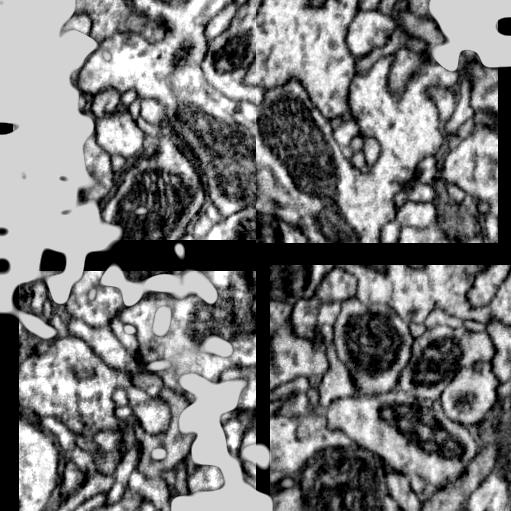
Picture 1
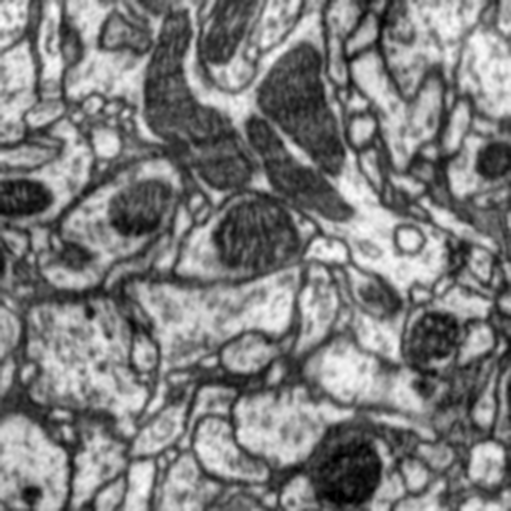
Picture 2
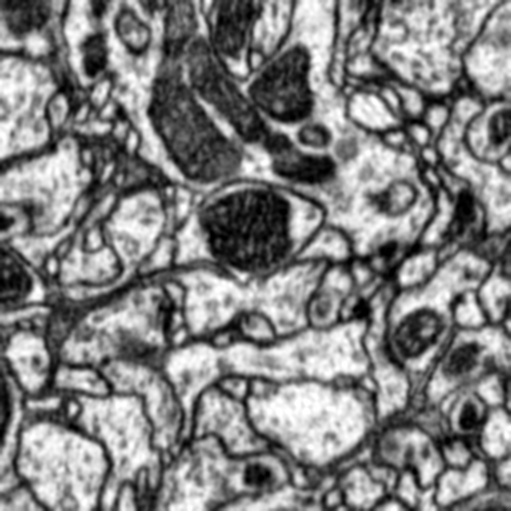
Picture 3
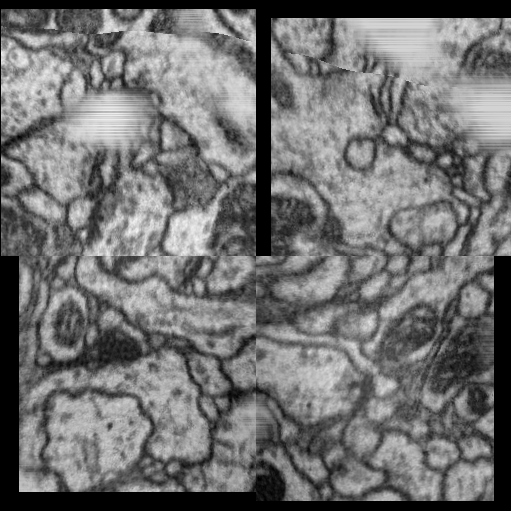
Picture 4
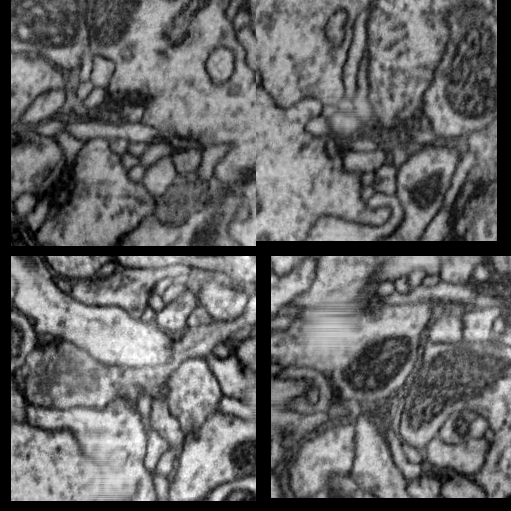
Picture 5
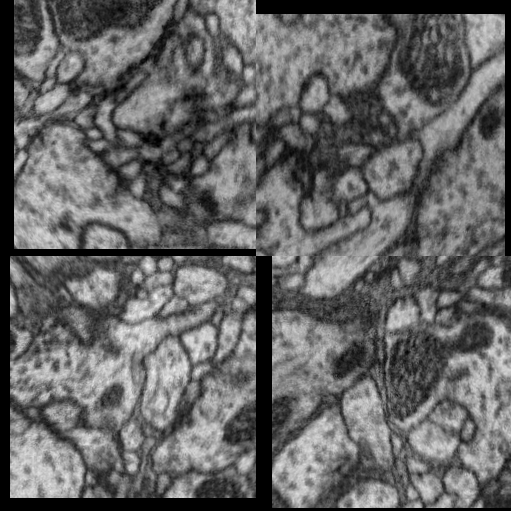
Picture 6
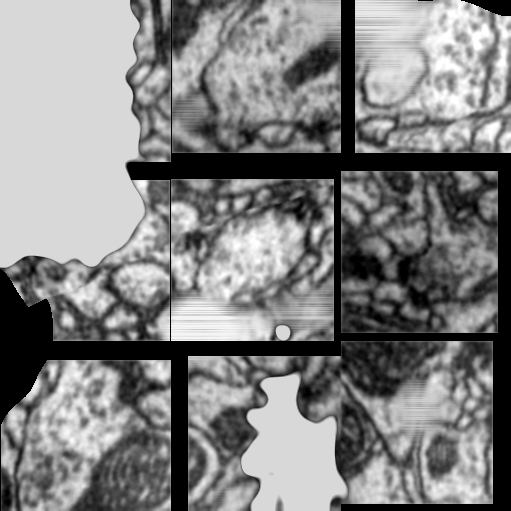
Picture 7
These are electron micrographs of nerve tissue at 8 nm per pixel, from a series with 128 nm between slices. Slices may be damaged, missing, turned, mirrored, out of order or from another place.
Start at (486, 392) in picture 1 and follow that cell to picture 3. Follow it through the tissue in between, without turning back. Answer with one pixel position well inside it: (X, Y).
(469, 313)

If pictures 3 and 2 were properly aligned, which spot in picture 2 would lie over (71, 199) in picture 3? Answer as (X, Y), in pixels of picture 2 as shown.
(48, 183)

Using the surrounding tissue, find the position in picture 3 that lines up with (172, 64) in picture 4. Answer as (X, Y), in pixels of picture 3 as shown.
(155, 91)

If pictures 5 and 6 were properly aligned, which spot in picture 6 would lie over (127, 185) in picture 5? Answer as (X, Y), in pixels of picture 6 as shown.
(88, 180)

